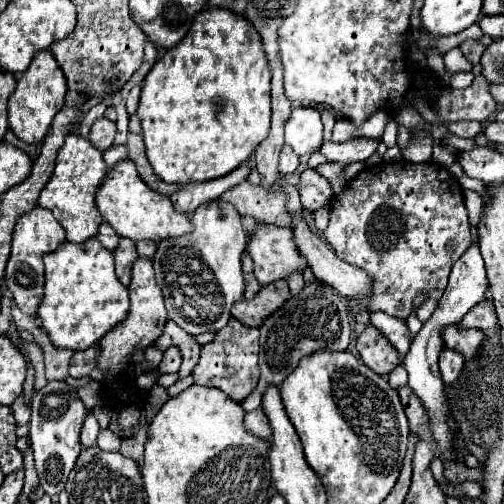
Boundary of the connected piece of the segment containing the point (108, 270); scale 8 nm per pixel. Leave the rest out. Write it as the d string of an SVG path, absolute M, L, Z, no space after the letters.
M96 238L82 244L62 242L54 252L44 254L46 282L38 306L42 328L56 348L86 350L96 344L112 326L122 322L128 312L128 288L114 274L112 252Z

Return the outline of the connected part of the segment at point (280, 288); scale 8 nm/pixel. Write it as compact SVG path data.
M286 280L270 282L262 286L252 300L244 300L244 298L238 300L232 306L232 316L242 320L242 324L258 328L264 322L264 318L278 308L278 304L284 304L284 300L288 300L288 296L290 296L290 290Z

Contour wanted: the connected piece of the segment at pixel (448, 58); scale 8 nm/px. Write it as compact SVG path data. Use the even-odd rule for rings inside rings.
M458 48L444 54L444 66L450 74L458 72L458 70L472 70L472 64L468 64L468 60L464 58L464 54Z

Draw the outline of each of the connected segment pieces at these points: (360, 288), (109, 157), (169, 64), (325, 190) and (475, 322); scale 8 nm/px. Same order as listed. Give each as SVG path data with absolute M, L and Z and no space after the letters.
M302 214L294 216L292 228L294 228L294 240L300 248L300 254L304 254L306 262L310 264L318 280L334 286L346 298L364 296L370 292L368 274L340 260L320 236L310 232Z
M120 144L120 146L112 146L112 148L108 148L106 152L104 152L104 162L112 168L112 164L116 164L116 162L120 162L120 160L124 160L124 158L128 158L128 152L126 152L126 146L124 144Z
M204 8L202 12L198 12L192 26L190 26L190 30L188 30L188 34L184 36L184 40L180 40L176 46L172 46L164 52L164 56L152 66L152 70L148 72L148 76L144 78L144 84L142 84L142 96L140 96L140 104L138 104L138 118L142 122L142 136L144 136L144 144L146 144L146 156L152 164L154 172L164 182L188 184L188 182L204 182L204 180L224 176L226 172L232 172L236 166L246 162L248 156L254 152L254 148L268 136L268 128L270 128L270 78L272 78L272 72L270 72L268 56L264 52L264 44L260 40L260 34L252 28L252 24L244 16L234 14L232 10L226 10L226 8Z
M304 170L300 174L298 192L300 192L304 210L310 210L310 212L316 212L324 204L328 204L328 200L332 200L330 182L324 176L320 176L316 170Z
M480 302L476 304L456 326L460 328L478 328L482 332L490 330L496 326L496 312L494 312L494 304L492 302Z

